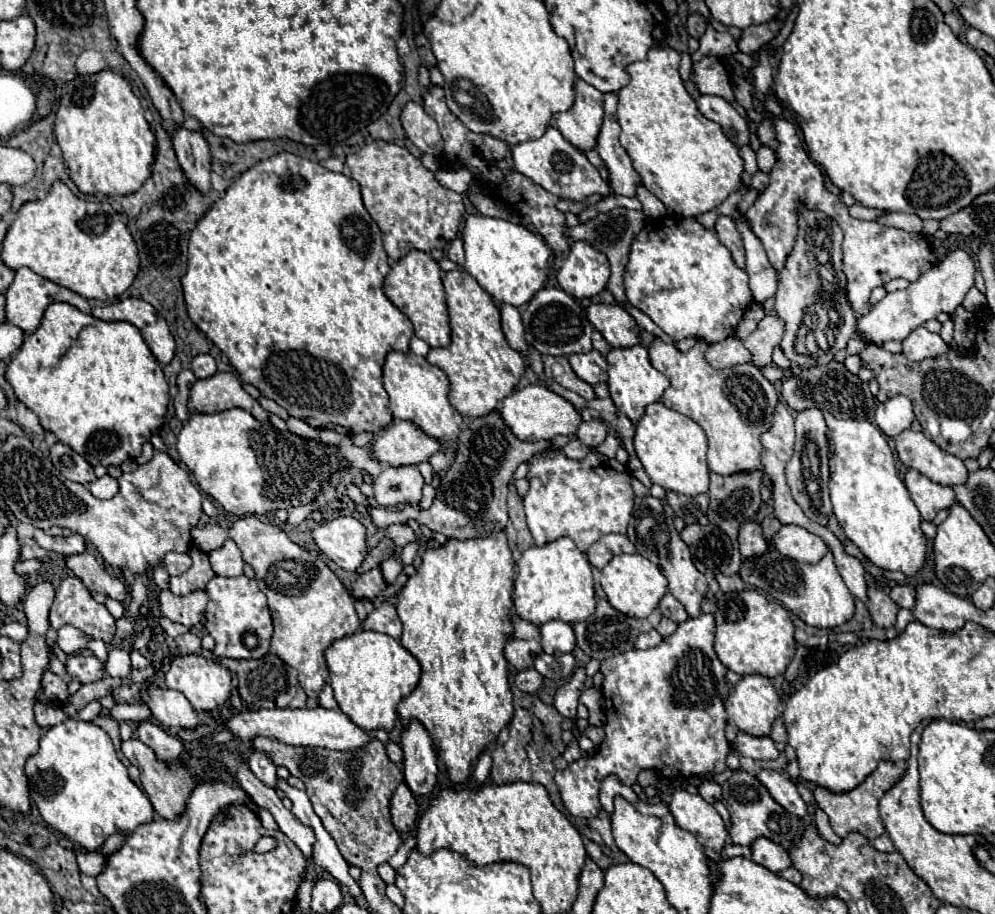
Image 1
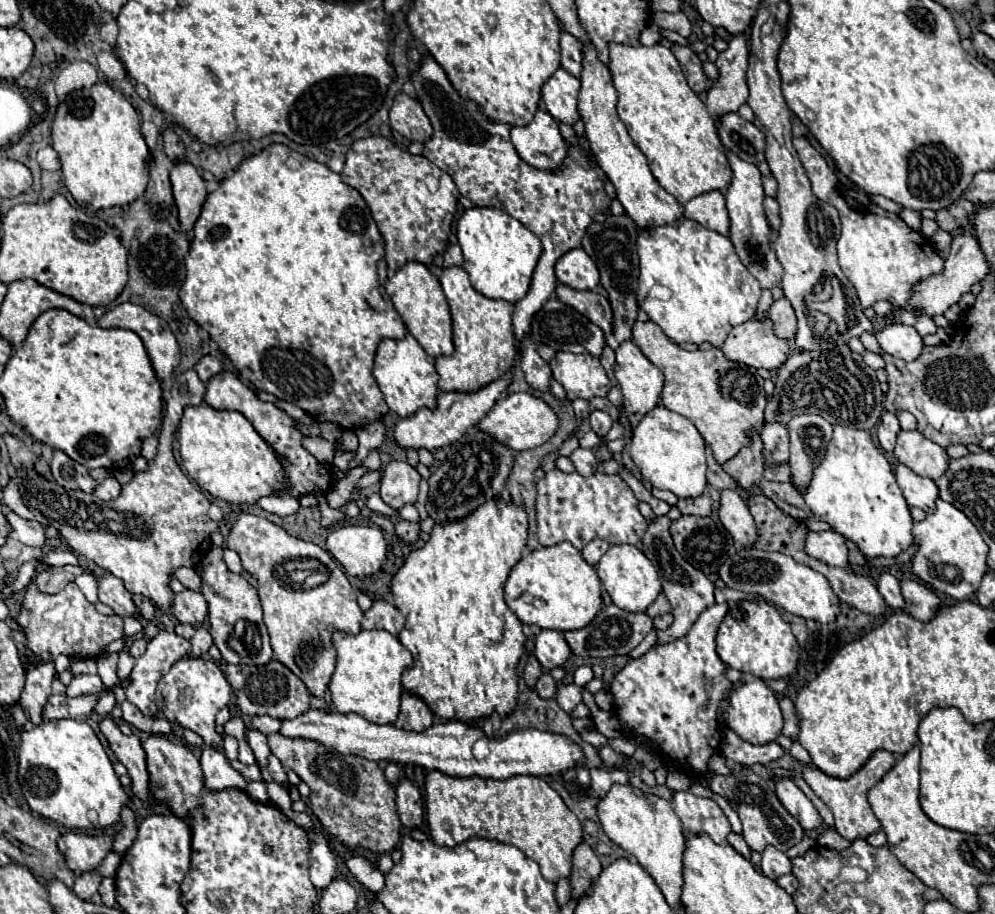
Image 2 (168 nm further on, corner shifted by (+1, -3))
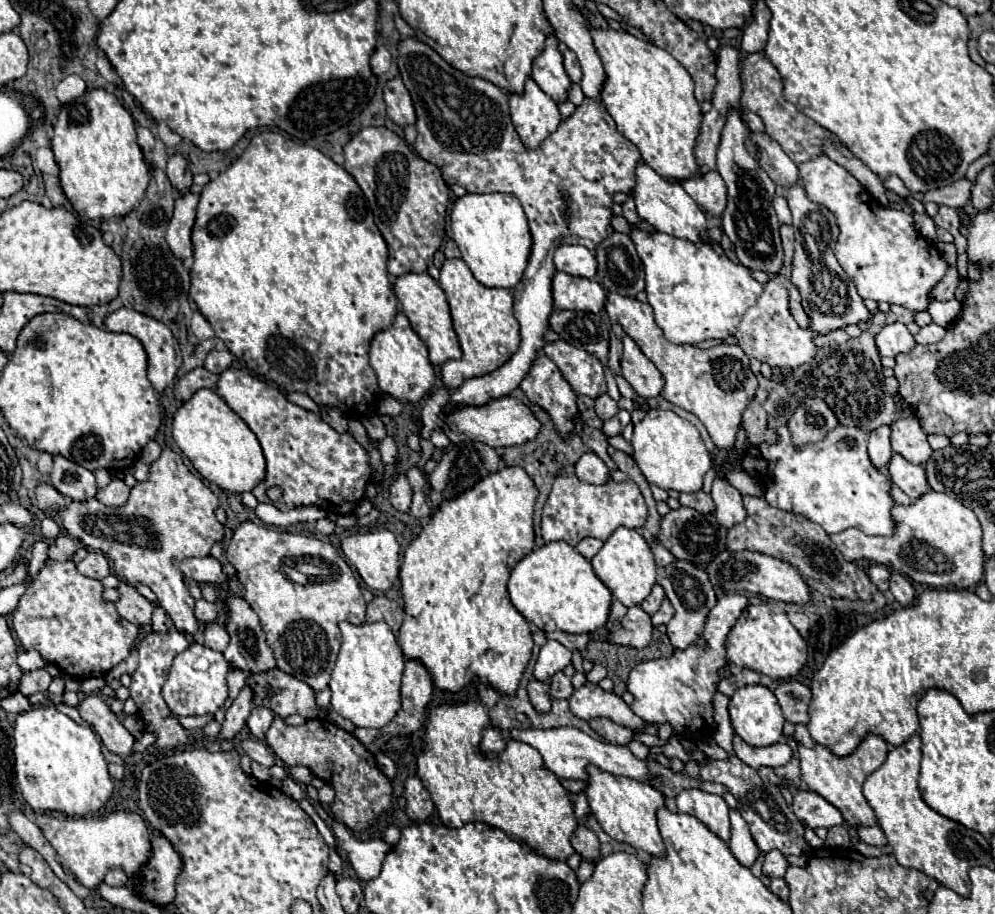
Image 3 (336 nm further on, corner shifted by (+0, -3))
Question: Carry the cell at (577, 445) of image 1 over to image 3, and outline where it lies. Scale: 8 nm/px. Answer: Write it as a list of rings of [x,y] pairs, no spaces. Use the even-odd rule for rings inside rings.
[[[588,452],[584,454],[578,462],[576,462],[576,468],[574,468],[576,476],[586,482],[586,484],[606,484],[610,480],[610,470],[608,466],[594,454],[594,452]]]

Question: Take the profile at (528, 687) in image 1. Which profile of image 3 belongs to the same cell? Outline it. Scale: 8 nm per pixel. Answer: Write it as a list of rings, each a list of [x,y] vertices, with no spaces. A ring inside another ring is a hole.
[[[558,672],[550,684],[550,696],[552,698],[570,698],[572,692],[574,692],[574,688],[572,688],[570,678],[564,672]]]

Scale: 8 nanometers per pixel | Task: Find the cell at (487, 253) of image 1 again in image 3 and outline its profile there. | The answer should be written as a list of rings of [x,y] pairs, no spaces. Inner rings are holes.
[[[468,192],[454,202],[450,226],[452,240],[458,244],[464,262],[480,284],[490,288],[514,288],[520,282],[524,264],[528,264],[532,236],[528,232],[528,220],[524,216],[522,204],[514,194]]]

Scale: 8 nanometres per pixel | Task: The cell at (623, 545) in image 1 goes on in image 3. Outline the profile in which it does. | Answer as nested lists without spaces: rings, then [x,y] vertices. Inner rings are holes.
[[[584,538],[584,540],[580,540],[578,544],[576,544],[576,550],[584,556],[584,558],[592,558],[600,548],[602,548],[602,540],[596,540],[596,538]]]

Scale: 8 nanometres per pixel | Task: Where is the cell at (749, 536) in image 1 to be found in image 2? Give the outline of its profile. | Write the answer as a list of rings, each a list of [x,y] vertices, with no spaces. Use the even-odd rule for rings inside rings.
[[[723,490],[721,492],[721,508],[719,508],[719,520],[727,528],[727,532],[733,536],[735,544],[741,548],[751,548],[757,538],[759,530],[755,526],[755,520],[745,506],[741,494],[737,490]]]

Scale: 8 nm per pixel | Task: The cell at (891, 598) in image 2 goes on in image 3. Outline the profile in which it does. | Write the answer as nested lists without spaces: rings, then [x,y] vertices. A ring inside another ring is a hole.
[[[872,564],[870,570],[868,570],[868,576],[870,576],[870,582],[880,590],[880,592],[886,592],[888,590],[888,568],[880,566],[880,564]]]

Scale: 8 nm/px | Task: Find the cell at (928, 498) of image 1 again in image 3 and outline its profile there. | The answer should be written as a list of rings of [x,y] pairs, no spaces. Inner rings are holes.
[[[894,454],[890,458],[888,470],[890,470],[890,480],[896,486],[900,486],[912,500],[916,500],[916,496],[922,496],[930,488],[924,466],[912,464],[906,458],[902,458],[900,454]]]

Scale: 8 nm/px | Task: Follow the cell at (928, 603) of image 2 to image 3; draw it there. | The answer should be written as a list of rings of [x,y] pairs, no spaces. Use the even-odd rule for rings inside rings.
[[[892,572],[890,574],[890,594],[902,604],[902,606],[906,606],[906,604],[912,604],[912,600],[914,600],[914,588],[912,588],[912,584],[900,574],[900,572]]]

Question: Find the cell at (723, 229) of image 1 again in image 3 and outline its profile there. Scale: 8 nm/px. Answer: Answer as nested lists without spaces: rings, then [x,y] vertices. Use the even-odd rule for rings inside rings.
[[[712,170],[698,178],[690,178],[682,182],[682,188],[696,200],[704,214],[720,218],[726,208],[726,184],[722,176]]]

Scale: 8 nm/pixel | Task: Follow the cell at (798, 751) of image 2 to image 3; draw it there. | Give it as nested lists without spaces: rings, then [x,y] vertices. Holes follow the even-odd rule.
[[[797,724],[795,726],[795,732],[793,736],[798,742],[804,744],[804,746],[808,748],[813,748],[815,745],[815,742],[811,738],[807,727],[804,725]]]

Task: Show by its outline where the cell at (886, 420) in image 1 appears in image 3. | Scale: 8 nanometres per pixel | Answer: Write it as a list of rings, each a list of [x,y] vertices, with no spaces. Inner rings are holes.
[[[880,426],[876,430],[870,432],[870,438],[868,438],[868,454],[870,454],[870,462],[882,470],[888,460],[892,458],[892,446],[890,446],[890,428],[888,426]]]

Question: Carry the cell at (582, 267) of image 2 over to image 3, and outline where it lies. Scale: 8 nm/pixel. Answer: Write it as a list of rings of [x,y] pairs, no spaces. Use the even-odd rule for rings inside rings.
[[[580,244],[558,246],[556,254],[554,254],[554,266],[556,266],[556,270],[568,272],[572,276],[594,278],[594,274],[596,274],[594,254],[586,246],[580,246]]]

